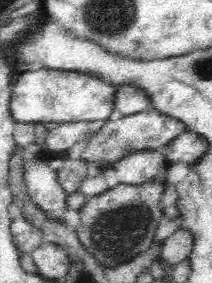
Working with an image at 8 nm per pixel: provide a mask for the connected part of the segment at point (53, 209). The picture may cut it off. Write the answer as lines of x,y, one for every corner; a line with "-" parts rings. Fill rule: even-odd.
41,159
32,161
25,163
24,170
29,198
51,220
64,222
65,213
69,211
66,201
68,194
58,183
56,171

